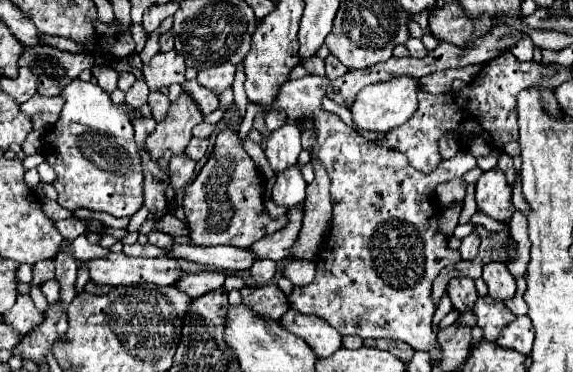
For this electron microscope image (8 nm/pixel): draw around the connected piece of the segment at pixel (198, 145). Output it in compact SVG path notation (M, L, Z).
M193 137L191 143L187 145L185 153L187 153L193 161L199 161L199 159L205 155L207 147L209 147L209 139L197 139L197 137Z

